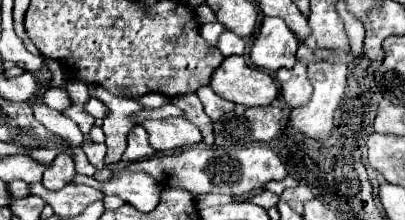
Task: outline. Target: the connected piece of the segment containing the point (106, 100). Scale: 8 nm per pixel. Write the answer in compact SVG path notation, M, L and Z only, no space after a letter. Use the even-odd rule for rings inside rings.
M90 84L88 92L90 92L90 96L98 98L108 108L108 114L106 114L104 126L102 126L104 134L106 134L106 146L108 146L106 164L120 162L120 158L126 150L126 136L134 128L132 114L136 114L140 110L148 110L148 108L132 98L116 96L98 84Z

